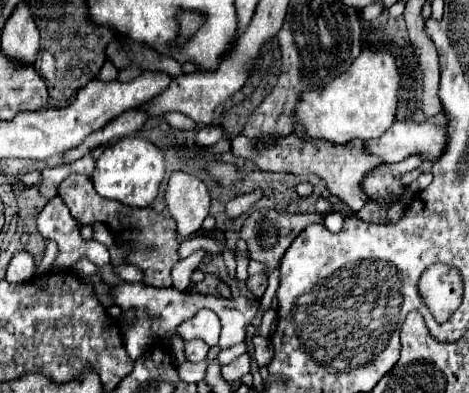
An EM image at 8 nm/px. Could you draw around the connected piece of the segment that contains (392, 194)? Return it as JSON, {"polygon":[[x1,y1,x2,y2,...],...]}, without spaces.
{"polygon":[[411,155,399,163,381,165,379,169,375,169,373,173,369,173,363,179,361,189,367,193,369,199,395,201,403,191,403,185,397,181,397,177,403,175,405,171,413,171,413,169,423,167,423,163,425,163,425,159,421,155]]}

